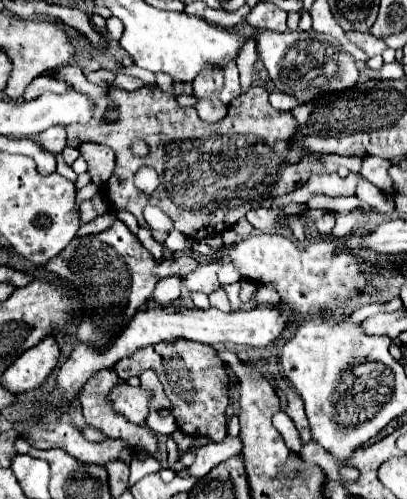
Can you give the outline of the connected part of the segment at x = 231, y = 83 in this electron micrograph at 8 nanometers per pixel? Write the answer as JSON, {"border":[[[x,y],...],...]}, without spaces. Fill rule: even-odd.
{"border":[[[227,61],[227,67],[225,67],[225,85],[221,89],[219,99],[225,105],[229,105],[239,95],[241,95],[241,87],[239,87],[239,71],[237,71],[237,65],[235,65],[235,61]]]}

